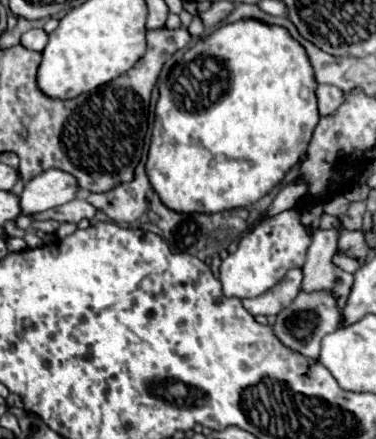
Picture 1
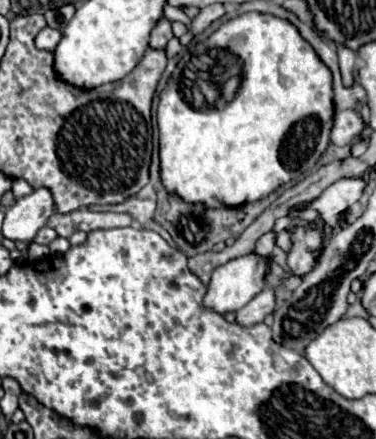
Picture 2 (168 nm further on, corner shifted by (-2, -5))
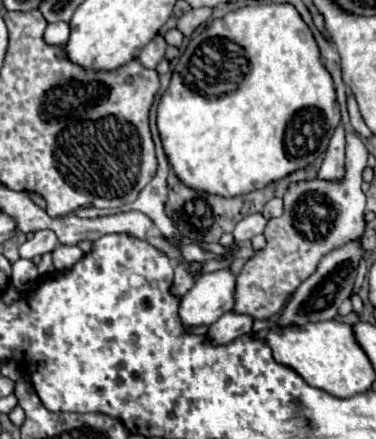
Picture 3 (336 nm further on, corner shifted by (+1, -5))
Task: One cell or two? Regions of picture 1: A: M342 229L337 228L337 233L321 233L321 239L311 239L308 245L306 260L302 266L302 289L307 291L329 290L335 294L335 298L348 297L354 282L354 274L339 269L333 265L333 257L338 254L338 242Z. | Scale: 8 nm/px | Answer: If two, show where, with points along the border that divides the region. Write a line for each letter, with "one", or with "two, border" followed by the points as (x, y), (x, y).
A: one

